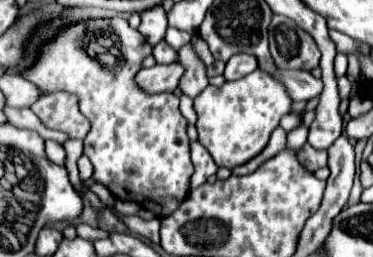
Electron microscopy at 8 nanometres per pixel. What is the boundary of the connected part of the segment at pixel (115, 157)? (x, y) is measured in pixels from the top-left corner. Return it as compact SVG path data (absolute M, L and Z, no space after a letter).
M97 19L63 29L55 39L43 45L39 61L29 67L23 77L33 81L43 93L67 91L79 97L79 109L91 121L91 131L85 137L85 155L93 163L93 179L105 185L117 199L135 201L161 219L171 215L187 197L193 163L189 153L187 119L179 111L179 99L173 93L145 95L133 81L147 55L151 55L151 45L139 31L131 29L125 19Z

